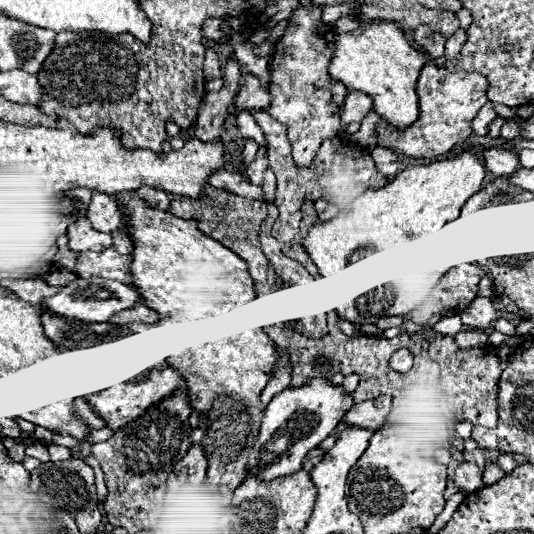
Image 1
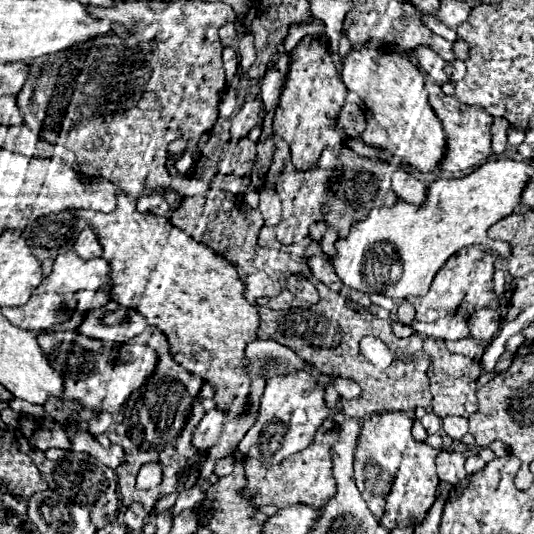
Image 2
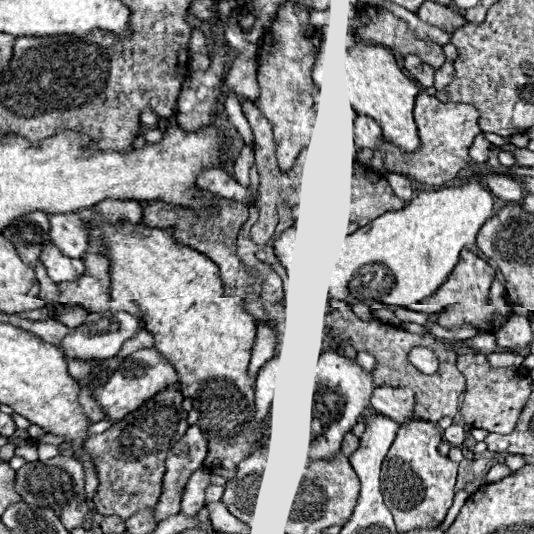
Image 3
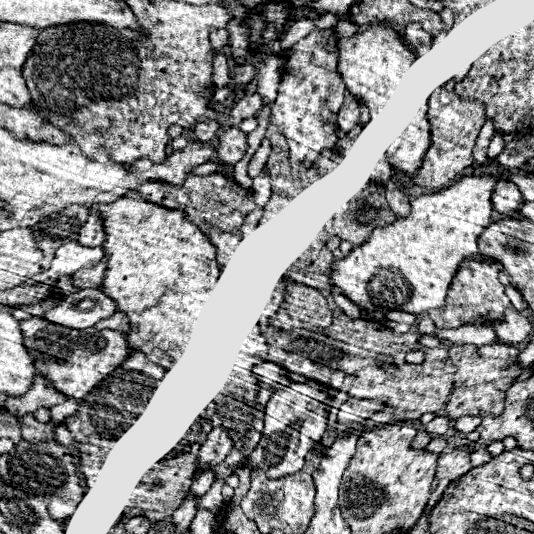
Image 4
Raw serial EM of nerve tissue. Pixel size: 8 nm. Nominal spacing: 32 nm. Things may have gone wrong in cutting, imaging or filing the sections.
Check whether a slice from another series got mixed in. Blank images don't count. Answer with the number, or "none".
none

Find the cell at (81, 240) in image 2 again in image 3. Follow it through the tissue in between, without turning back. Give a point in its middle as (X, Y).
(69, 231)

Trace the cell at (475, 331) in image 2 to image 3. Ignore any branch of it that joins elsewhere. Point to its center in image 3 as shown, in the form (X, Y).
(517, 332)

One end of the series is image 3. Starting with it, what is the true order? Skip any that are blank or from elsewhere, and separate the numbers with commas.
3, 1, 4, 2

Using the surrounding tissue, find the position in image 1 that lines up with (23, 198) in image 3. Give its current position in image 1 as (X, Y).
(72, 176)

